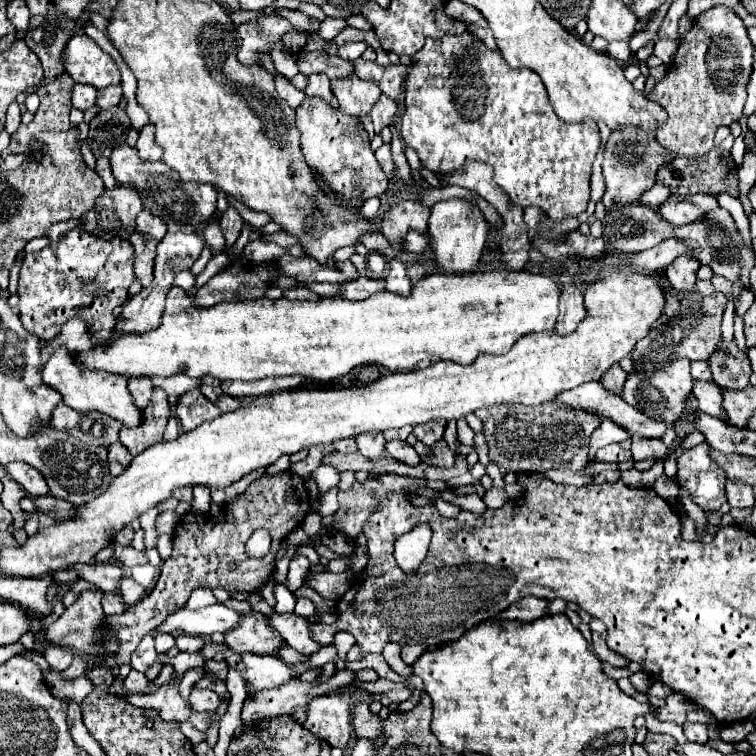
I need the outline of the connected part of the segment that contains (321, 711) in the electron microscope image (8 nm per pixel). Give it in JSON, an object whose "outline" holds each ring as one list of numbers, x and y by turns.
{"outline":[[350,693,319,696,307,706,303,728,317,738,325,738,331,746,345,748,351,738,351,708,355,706]]}

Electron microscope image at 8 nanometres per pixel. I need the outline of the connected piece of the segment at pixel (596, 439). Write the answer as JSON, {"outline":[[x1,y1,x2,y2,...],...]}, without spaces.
{"outline":[[603,420,601,426,595,428,595,432,589,438,589,456,593,458,595,450,599,450,607,444,613,444,613,442,621,442,625,438,629,438,629,434,621,426,613,424,611,420]]}

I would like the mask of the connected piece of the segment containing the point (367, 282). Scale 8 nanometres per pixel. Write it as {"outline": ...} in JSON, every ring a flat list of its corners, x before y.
{"outline":[[359,276,355,280,349,280,343,284,341,288,341,298,347,300,365,300,367,296,379,292,385,288,385,280,383,278,365,278]]}

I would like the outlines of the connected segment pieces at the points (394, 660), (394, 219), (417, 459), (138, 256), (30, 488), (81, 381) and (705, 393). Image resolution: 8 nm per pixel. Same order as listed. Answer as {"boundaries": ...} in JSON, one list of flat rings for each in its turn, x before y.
{"boundaries":[[[387,642,385,648,383,648,383,658,387,660,387,664,391,666,391,670,395,670,397,674,403,674,403,676,411,676,411,668,401,660,401,646,399,644,391,644]],[[405,200,395,204,391,210,383,214,381,232,389,240,391,248,399,254,405,254,405,234,409,230,417,230,421,234,427,232,427,220,431,216,431,210,427,206,421,206,419,202]],[[389,440,385,444,385,450,391,458,399,460,399,462,405,462,407,466,417,466,421,464,421,456,415,452,415,448,403,440]],[[133,232,129,242,135,248,135,276,141,282,141,286,149,286,153,280,153,258,155,258,157,240,151,236]],[[11,462,11,464,7,464,7,472,27,494,31,494,31,496,49,494,47,482,37,468,23,464,23,462]],[[59,348,59,352,55,352,55,356,51,356,51,360,45,364,41,378,47,386,55,388,63,396,63,402,67,406,79,412,95,410,123,422,127,428,137,428,143,422,143,410,135,406,135,400,127,390,127,380,123,376,111,376,111,372,87,372,87,368,75,368,75,364,71,364,71,356,67,356,63,348]],[[695,382,693,394,695,394,697,402,699,402,701,412,705,412,709,416,717,416,723,422,727,422,727,412,721,406,723,396,721,396,721,390,719,390,719,386,715,382]]]}

